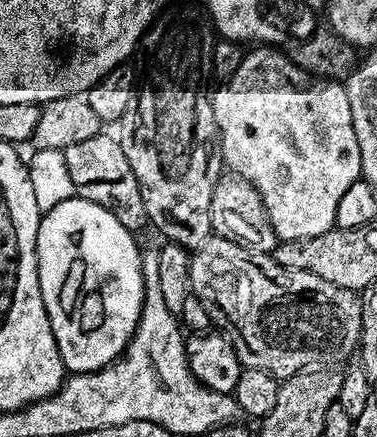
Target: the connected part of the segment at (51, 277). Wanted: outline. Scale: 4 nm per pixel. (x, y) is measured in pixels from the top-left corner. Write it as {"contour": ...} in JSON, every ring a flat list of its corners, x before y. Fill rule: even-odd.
{"contour":[[74,198,67,202,59,202,59,206,55,206,55,210,44,213,41,217,41,225,37,231,37,273,39,274,39,290,43,298,43,306,47,310,47,318,51,322,51,330,55,336,57,349,63,358,66,369,70,373,79,372,97,372,100,368,105,368,113,363,125,347,129,345,129,340,133,336,134,330,137,329,137,323,141,317,141,307,143,306,143,298,145,297,145,273,143,271,143,254,137,250,138,237,134,233,127,230,127,226,123,226,123,222,119,222,119,218,115,218,115,214,111,214,103,206,99,206,95,202,87,202,80,198]]}

